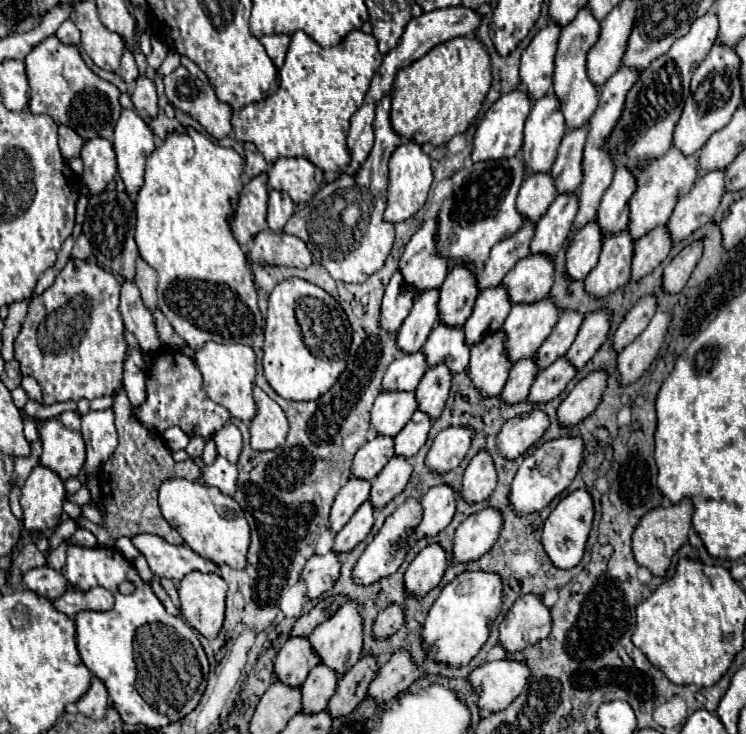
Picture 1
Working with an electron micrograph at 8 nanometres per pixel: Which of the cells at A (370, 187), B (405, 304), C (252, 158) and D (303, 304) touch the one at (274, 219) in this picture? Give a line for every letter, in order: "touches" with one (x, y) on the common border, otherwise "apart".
A: touches (289, 218)
B: apart
C: apart
D: apart

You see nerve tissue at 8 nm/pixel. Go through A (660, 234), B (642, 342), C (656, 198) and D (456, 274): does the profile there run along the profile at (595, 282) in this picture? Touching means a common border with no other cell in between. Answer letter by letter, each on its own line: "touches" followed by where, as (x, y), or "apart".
A: touches (631, 260)
B: apart
C: touches (630, 235)
D: apart

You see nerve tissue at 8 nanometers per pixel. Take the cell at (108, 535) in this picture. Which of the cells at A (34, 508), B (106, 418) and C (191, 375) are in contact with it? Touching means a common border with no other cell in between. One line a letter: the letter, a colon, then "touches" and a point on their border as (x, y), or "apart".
A: apart
B: touches (118, 440)
C: touches (143, 424)

